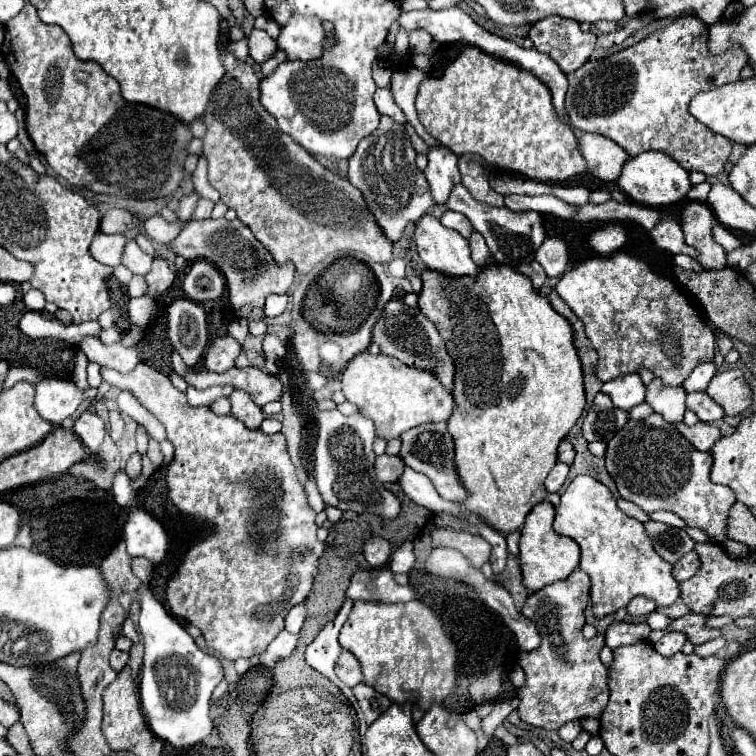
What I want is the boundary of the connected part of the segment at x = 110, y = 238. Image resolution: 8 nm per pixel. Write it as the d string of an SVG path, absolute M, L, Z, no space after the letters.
M97 230L93 236L93 242L89 246L89 252L97 262L101 262L105 266L119 266L125 240L127 238L121 234L103 234L101 230Z

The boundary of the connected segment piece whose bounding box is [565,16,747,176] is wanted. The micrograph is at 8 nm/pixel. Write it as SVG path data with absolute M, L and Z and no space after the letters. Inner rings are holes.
M683 16L667 26L657 28L641 42L615 52L603 60L589 60L577 72L567 74L569 90L565 98L565 110L571 124L583 132L601 134L619 144L629 156L637 156L647 150L669 154L685 170L697 170L705 176L717 176L723 172L723 164L731 154L731 140L723 138L705 124L697 122L689 114L689 102L703 90L735 82L741 68L747 64L747 54L741 46L727 50L725 54L709 52L709 26L699 16Z

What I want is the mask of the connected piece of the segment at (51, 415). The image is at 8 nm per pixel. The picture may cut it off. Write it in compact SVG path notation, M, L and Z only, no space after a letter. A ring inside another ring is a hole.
M45 378L37 384L37 394L35 394L35 408L37 412L51 424L59 424L61 420L69 418L75 414L75 410L81 406L85 398L95 400L97 390L87 388L79 390L75 384L69 380L59 380L59 378Z

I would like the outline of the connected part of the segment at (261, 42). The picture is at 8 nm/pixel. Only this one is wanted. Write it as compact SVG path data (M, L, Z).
M251 30L249 34L249 56L263 64L265 60L269 60L273 56L273 52L277 50L277 42L267 34L267 32L261 32L261 30Z

